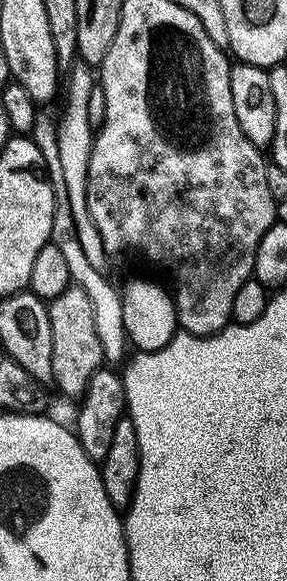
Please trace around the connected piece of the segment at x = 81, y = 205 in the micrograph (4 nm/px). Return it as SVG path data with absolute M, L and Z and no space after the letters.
M75 63L69 73L70 82L66 84L66 96L68 92L68 106L64 112L64 118L60 120L58 127L58 138L60 148L60 159L67 183L68 193L74 222L77 224L77 232L80 238L80 245L90 264L94 268L105 271L106 264L110 262L108 252L105 250L105 243L102 242L101 232L94 225L90 218L88 188L89 188L89 162L93 156L93 142L95 131L88 120L88 109L92 90L96 85L96 76L87 64Z

